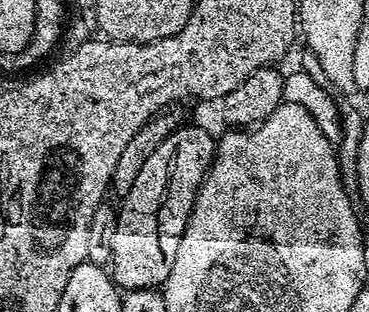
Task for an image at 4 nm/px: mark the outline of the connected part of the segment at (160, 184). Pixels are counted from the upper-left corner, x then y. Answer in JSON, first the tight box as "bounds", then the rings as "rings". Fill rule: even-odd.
{"bounds":[112,125,216,291],"rings":[[[183,125],[177,127],[173,133],[164,141],[160,141],[160,145],[152,153],[152,157],[148,157],[148,161],[144,161],[144,165],[140,165],[140,173],[136,173],[136,181],[132,185],[132,189],[128,189],[128,197],[120,200],[120,206],[117,208],[118,220],[116,221],[116,234],[112,237],[112,278],[119,288],[126,291],[148,291],[151,289],[161,288],[165,283],[168,273],[172,273],[172,265],[176,261],[176,253],[180,250],[180,237],[184,237],[184,229],[188,225],[188,217],[194,208],[194,202],[198,196],[198,187],[202,180],[206,178],[206,172],[210,170],[210,163],[214,160],[214,149],[216,146],[215,136],[210,136],[202,127],[189,127]]]}

